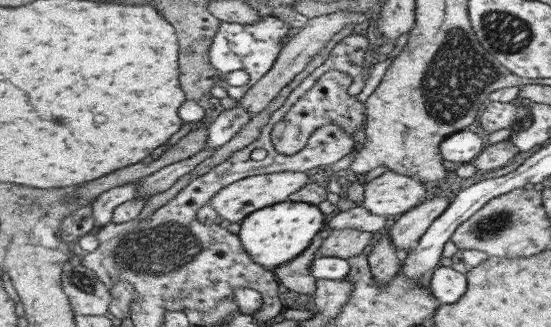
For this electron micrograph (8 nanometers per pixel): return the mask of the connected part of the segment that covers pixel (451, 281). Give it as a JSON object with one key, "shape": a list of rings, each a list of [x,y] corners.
{"shape":[[[436,267],[430,275],[430,293],[440,305],[455,303],[464,294],[465,288],[464,275],[454,269]]]}

